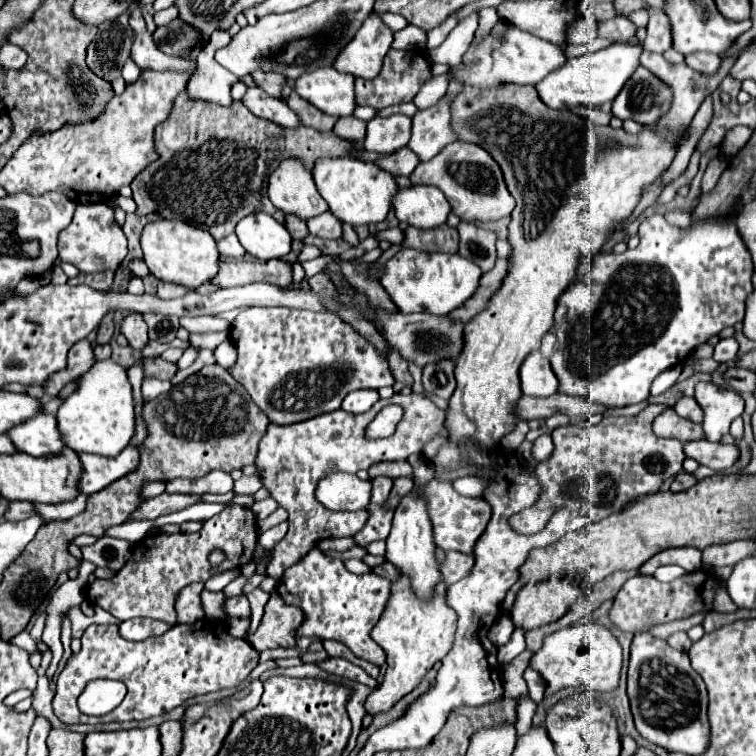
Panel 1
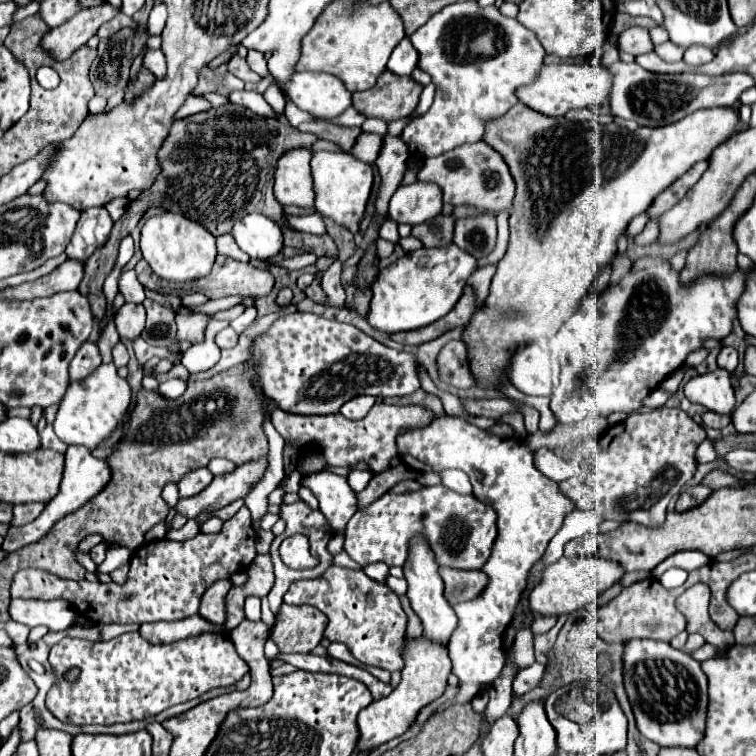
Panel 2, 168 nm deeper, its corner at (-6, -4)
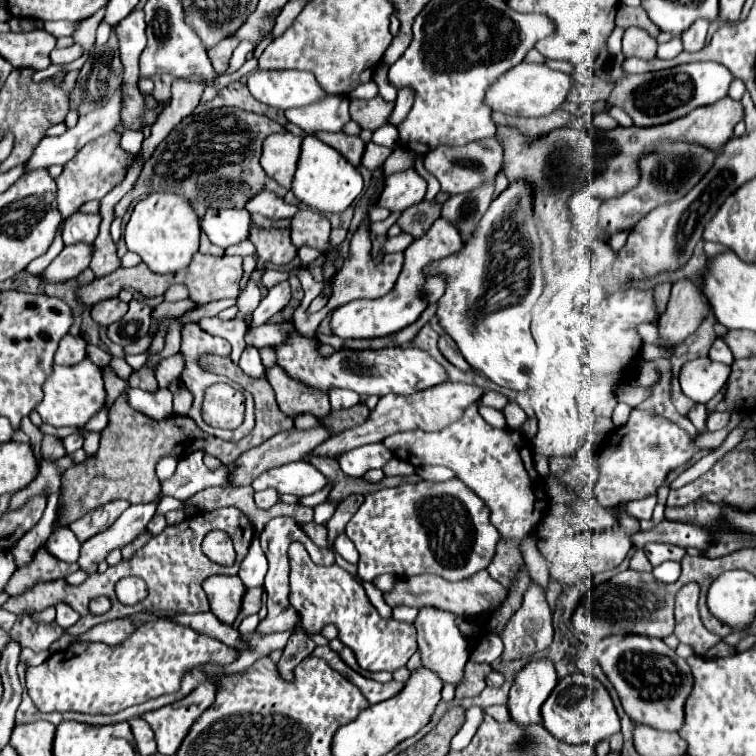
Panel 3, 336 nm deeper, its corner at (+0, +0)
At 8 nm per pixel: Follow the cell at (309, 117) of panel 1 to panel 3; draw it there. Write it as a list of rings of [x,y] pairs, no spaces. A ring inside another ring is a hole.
[[[337,131],[337,133],[317,133],[317,137],[323,143],[327,143],[329,147],[337,149],[351,165],[355,165],[355,167],[361,165],[365,143],[359,137],[349,137],[345,133],[341,133],[341,131]]]

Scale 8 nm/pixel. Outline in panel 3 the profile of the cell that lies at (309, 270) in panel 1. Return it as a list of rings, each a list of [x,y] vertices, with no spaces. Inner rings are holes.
[[[287,281],[269,289],[269,293],[261,299],[259,307],[253,313],[253,327],[269,321],[275,313],[279,313],[289,303],[289,299],[291,299],[291,289],[289,289]]]

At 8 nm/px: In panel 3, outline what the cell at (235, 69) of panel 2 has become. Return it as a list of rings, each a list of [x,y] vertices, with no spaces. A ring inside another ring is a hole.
[[[233,35],[233,37],[225,37],[225,41],[217,43],[217,47],[209,49],[207,55],[209,59],[213,61],[213,69],[217,69],[219,75],[225,73],[225,69],[229,67],[229,59],[231,59],[231,53],[233,49],[239,45],[239,39]]]

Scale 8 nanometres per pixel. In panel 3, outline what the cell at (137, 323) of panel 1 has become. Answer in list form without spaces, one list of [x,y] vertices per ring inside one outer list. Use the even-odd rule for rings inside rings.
[[[111,297],[105,301],[99,301],[97,305],[91,307],[91,317],[93,321],[97,321],[99,325],[107,327],[115,321],[119,321],[127,311],[127,303],[123,303],[119,297]]]

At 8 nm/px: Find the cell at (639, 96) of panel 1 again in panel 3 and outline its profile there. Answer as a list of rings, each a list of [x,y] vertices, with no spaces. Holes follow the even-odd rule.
[[[697,61],[697,63],[687,63],[687,65],[673,67],[673,69],[643,73],[643,75],[625,75],[621,71],[621,65],[613,63],[609,71],[601,69],[597,71],[597,75],[611,79],[615,85],[607,103],[627,111],[637,127],[663,125],[679,117],[685,117],[695,107],[711,105],[713,101],[719,101],[727,95],[729,83],[733,81],[731,71],[723,67],[721,63],[713,63],[713,61],[701,61],[701,63]]]

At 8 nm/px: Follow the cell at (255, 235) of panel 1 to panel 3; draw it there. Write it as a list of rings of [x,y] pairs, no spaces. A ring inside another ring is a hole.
[[[209,209],[201,219],[201,231],[209,241],[221,249],[227,249],[249,235],[251,215],[245,209]]]

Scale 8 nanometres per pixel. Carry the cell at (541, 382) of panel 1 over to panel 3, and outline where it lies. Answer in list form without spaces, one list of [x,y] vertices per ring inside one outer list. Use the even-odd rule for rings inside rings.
[[[527,181],[509,183],[509,187],[493,199],[485,217],[481,217],[481,225],[477,227],[477,233],[473,233],[473,241],[465,241],[461,251],[453,253],[453,257],[427,265],[425,275],[441,275],[447,283],[445,295],[437,303],[435,317],[439,319],[443,333],[457,343],[465,361],[499,387],[511,387],[517,391],[529,387],[531,369],[537,355],[535,341],[529,333],[531,307],[543,291],[541,239],[533,217],[533,187]]]

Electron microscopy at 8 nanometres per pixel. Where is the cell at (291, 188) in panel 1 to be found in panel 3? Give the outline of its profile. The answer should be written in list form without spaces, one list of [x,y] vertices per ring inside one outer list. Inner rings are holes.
[[[289,131],[269,135],[261,149],[261,167],[281,187],[289,189],[301,151],[301,137]]]

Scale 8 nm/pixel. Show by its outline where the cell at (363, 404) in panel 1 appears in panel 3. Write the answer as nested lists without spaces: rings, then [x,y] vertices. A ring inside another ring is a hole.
[[[331,389],[327,395],[329,395],[329,403],[331,403],[331,409],[333,411],[349,409],[349,407],[357,405],[359,399],[361,399],[359,393],[353,393],[349,389]]]

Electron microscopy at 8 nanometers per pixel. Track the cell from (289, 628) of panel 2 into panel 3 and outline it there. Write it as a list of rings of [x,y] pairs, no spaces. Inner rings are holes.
[[[301,627],[295,629],[295,633],[291,635],[291,639],[287,641],[285,649],[283,649],[283,655],[277,663],[277,669],[279,669],[279,675],[283,681],[293,681],[293,669],[299,665],[301,659],[305,659],[307,655],[311,655],[315,649],[315,643],[303,633]]]

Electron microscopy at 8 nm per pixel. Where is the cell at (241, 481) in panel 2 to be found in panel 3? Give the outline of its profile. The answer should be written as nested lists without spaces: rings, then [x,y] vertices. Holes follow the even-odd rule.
[[[323,421],[313,427],[313,429],[289,429],[289,431],[281,431],[277,435],[273,435],[269,441],[261,443],[259,447],[253,447],[249,451],[245,451],[235,463],[237,463],[237,469],[235,469],[235,479],[233,479],[233,485],[251,485],[251,481],[255,477],[259,477],[265,469],[273,469],[273,465],[285,465],[285,463],[291,463],[291,461],[301,461],[301,457],[305,453],[309,453],[311,449],[315,449],[317,445],[321,445],[325,439],[331,437],[331,431],[329,427],[323,425]]]

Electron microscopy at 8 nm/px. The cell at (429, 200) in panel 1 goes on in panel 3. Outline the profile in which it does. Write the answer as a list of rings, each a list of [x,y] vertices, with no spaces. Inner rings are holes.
[[[413,169],[397,171],[385,177],[385,187],[379,197],[379,205],[389,211],[405,211],[411,205],[417,205],[425,197],[427,183]]]

